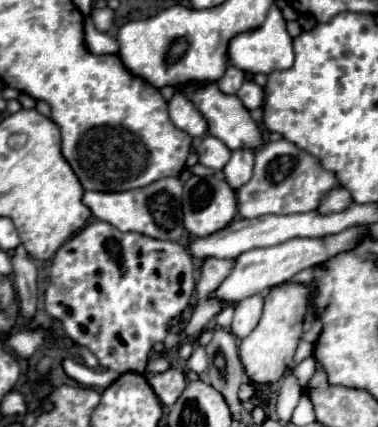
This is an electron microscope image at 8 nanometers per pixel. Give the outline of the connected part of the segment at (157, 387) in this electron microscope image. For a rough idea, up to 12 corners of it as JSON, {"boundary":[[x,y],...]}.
{"boundary":[[183,371],[145,373],[159,401],[167,407],[187,385]]}

